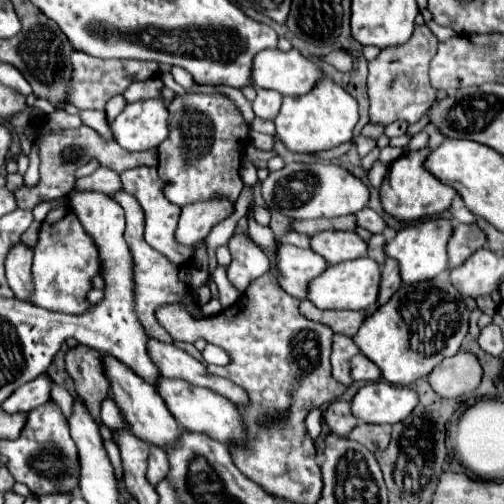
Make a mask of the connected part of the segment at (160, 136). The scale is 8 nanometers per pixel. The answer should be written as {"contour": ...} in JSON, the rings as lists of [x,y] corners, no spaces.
{"contour":[[[162,97],[142,99],[124,107],[112,123],[114,139],[128,151],[156,149],[168,137],[168,109]]]}

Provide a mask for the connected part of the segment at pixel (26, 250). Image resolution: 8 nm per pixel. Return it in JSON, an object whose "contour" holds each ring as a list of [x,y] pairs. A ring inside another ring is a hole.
{"contour":[[[18,241],[10,247],[5,260],[5,275],[7,282],[14,292],[15,297],[28,301],[34,288],[32,281],[33,249],[24,241]]]}

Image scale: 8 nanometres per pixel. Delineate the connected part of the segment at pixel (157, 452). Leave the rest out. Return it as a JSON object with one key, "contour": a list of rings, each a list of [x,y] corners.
{"contour":[[[150,445],[148,479],[152,481],[152,485],[156,485],[156,481],[160,481],[160,477],[164,477],[164,473],[168,473],[168,459],[164,457],[164,449]]]}

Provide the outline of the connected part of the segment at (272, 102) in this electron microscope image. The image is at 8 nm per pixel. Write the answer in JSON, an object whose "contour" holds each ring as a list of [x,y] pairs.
{"contour":[[[260,89],[258,97],[254,101],[254,113],[256,113],[256,117],[260,117],[264,121],[272,121],[280,111],[280,103],[282,103],[282,95],[280,93],[272,93],[272,91]]]}

